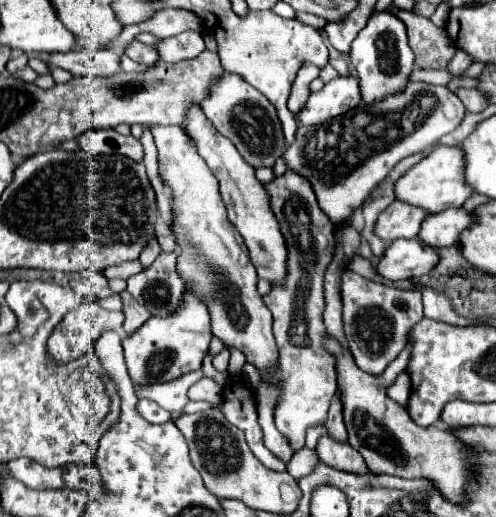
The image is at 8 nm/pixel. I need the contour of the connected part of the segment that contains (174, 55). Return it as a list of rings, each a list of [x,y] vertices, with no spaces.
[[[189,30],[157,42],[157,48],[165,62],[179,62],[179,60],[195,58],[197,54],[201,54],[205,50],[205,42],[199,32]]]

